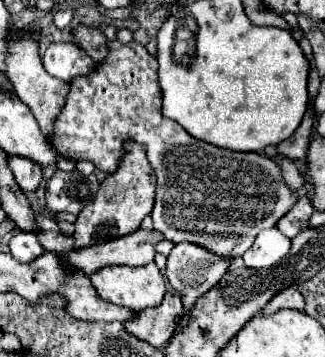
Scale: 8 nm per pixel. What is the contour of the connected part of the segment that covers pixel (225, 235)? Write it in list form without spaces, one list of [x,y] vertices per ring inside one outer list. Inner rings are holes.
[[[119,41],[109,43],[107,59],[95,67],[93,73],[71,81],[67,105],[55,123],[55,135],[51,139],[55,151],[67,159],[87,159],[97,169],[113,173],[123,155],[123,141],[135,139],[147,145],[147,157],[157,173],[157,205],[151,213],[153,229],[163,233],[171,243],[189,241],[219,257],[237,259],[245,249],[251,247],[257,233],[275,227],[277,219],[283,217],[291,205],[295,205],[297,193],[293,193],[281,177],[279,165],[263,153],[239,153],[227,151],[205,141],[191,137],[177,121],[161,115],[161,89],[157,79],[157,59],[135,41],[123,45]]]

